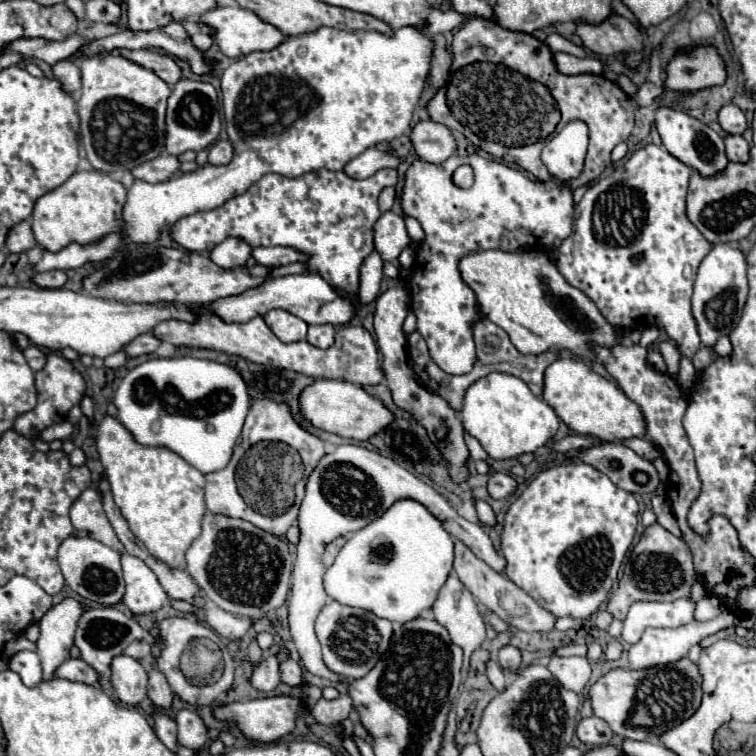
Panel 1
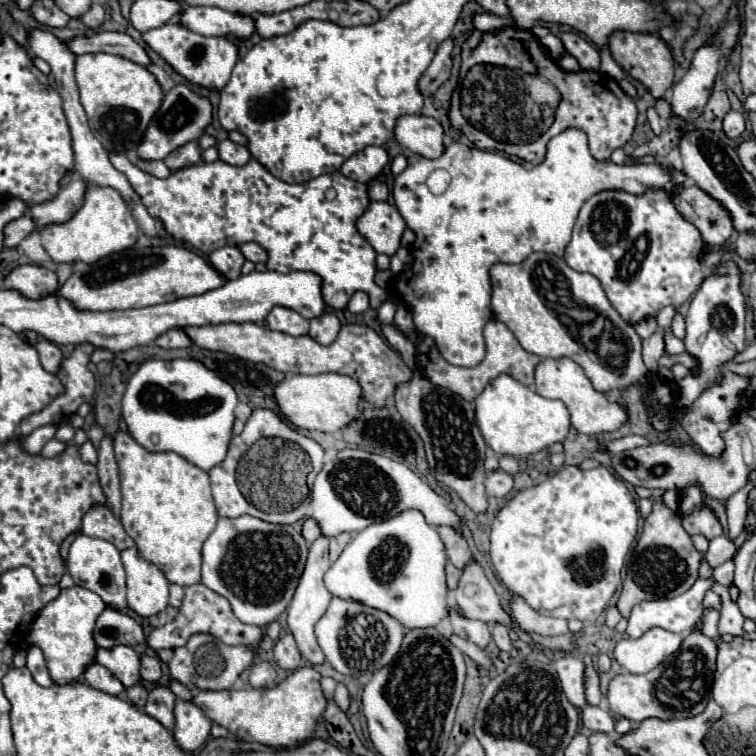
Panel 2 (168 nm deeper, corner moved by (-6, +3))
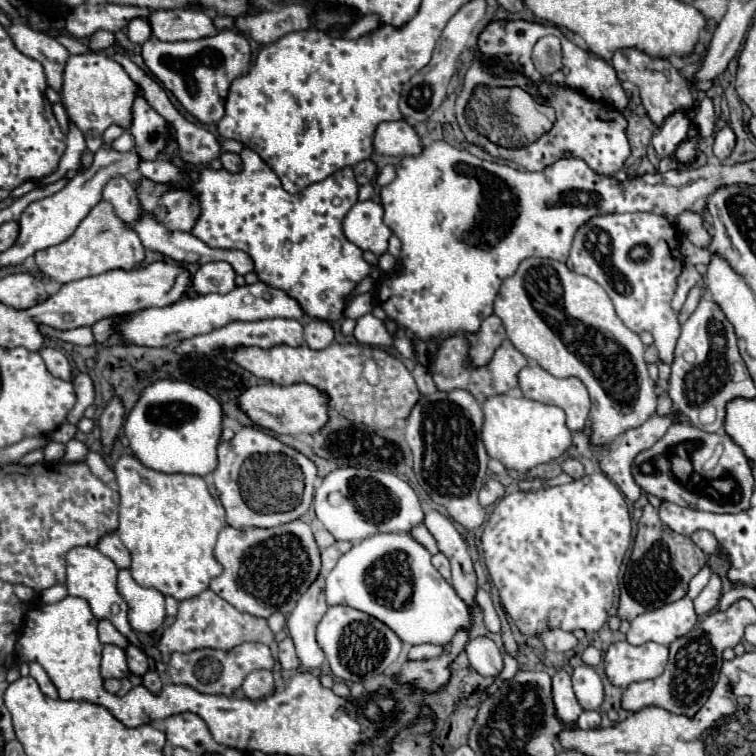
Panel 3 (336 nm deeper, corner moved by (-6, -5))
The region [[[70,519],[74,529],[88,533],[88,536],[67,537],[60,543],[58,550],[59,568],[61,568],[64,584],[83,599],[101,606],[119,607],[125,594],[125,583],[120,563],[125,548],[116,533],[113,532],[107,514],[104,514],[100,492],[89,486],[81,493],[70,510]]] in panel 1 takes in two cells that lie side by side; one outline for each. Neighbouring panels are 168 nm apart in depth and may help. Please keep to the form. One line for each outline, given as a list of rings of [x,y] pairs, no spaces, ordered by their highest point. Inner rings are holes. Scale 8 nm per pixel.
[[[89,486],[81,493],[70,510],[70,519],[74,529],[88,533],[91,539],[106,544],[115,549],[119,554],[125,552],[125,548],[116,533],[113,532],[107,514],[104,514],[100,492]]]
[[[89,536],[67,537],[60,543],[58,550],[59,568],[61,568],[64,584],[83,599],[101,606],[119,607],[125,594],[125,583],[120,563],[121,554]]]

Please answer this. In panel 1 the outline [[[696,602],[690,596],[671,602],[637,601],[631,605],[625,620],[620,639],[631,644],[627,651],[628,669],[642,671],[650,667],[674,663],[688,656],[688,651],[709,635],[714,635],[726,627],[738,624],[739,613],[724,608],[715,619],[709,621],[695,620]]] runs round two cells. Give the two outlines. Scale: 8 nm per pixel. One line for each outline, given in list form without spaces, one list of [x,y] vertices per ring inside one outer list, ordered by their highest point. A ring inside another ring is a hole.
[[[690,596],[671,602],[637,601],[631,605],[620,639],[634,644],[641,639],[645,629],[675,628],[695,620],[696,602]]]
[[[724,608],[715,619],[709,621],[693,620],[681,627],[675,628],[651,628],[645,629],[641,639],[637,643],[631,644],[631,649],[627,651],[628,669],[642,671],[650,667],[662,666],[674,663],[678,659],[688,656],[688,651],[701,640],[709,635],[714,635],[726,627],[734,627],[738,624],[739,613],[733,612],[730,608]]]

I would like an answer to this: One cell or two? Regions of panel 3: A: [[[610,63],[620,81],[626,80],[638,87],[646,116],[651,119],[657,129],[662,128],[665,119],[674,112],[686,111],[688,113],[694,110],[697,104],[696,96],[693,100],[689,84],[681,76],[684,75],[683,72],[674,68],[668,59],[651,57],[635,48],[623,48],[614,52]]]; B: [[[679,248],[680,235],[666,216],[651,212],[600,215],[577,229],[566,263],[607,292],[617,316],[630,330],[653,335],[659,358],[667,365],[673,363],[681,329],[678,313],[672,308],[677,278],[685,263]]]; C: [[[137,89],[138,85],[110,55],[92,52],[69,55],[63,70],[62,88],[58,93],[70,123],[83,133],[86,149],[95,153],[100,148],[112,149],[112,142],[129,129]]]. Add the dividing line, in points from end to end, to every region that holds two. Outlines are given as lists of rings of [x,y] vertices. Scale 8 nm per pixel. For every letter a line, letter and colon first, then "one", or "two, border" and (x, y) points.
A: one
B: one
C: two, border (126, 128), (113, 123), (101, 135), (102, 147)

